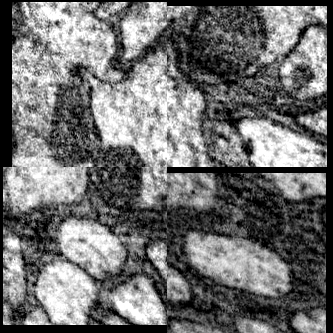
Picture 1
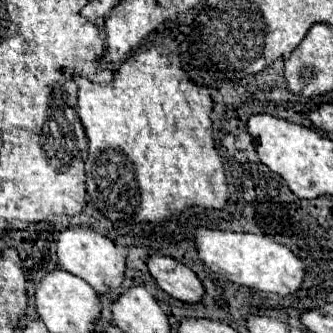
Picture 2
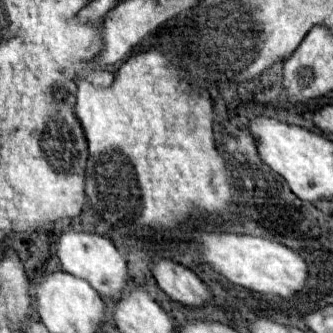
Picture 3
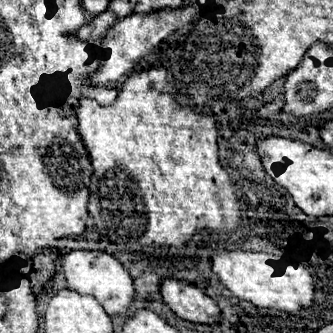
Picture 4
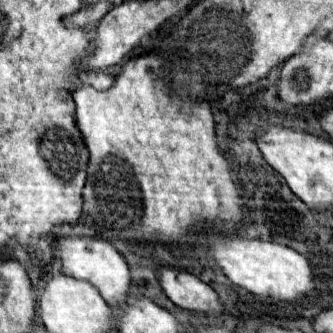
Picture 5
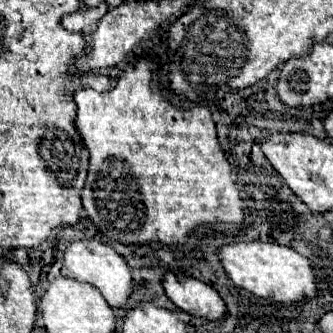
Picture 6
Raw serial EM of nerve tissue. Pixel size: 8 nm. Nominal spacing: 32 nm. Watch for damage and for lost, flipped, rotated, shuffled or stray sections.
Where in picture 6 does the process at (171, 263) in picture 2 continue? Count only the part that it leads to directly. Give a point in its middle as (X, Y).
(193, 296)

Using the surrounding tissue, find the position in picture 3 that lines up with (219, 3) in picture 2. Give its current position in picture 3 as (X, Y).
(219, 3)

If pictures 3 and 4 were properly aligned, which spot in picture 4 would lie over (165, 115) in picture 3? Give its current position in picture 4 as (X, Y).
(168, 130)

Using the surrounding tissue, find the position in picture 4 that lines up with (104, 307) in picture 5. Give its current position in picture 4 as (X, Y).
(109, 323)

